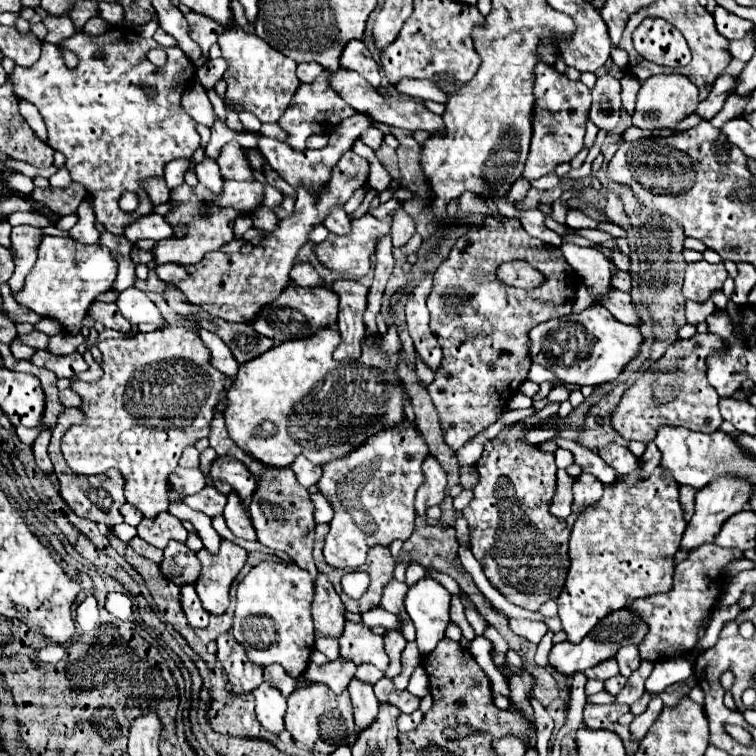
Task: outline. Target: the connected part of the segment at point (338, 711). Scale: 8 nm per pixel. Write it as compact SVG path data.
M311 681L307 687L293 691L287 697L287 715L285 715L285 727L291 733L291 737L299 743L313 745L317 737L333 739L337 743L349 743L355 735L355 719L353 719L353 707L349 691L345 689L341 695L335 695L325 683Z

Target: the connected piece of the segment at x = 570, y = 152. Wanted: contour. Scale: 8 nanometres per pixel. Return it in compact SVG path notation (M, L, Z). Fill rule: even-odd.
M537 61L535 65L535 85L533 85L535 105L533 105L533 137L529 159L523 169L523 177L527 181L539 179L557 165L569 163L583 149L585 121L589 113L589 89L581 81L569 81L563 73L545 61Z

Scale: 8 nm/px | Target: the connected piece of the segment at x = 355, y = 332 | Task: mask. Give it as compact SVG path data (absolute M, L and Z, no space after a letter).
M337 281L331 287L339 295L339 333L341 345L335 349L335 359L359 359L361 355L361 339L365 337L363 313L367 307L369 289L359 285L357 281Z

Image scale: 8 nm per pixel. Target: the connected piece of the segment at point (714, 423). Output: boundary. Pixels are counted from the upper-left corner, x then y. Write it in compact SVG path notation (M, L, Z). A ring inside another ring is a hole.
M693 335L691 339L673 341L663 357L659 357L643 375L625 391L621 403L611 413L613 429L627 441L651 441L659 425L691 427L693 431L717 431L723 423L719 415L719 395L705 379L705 357L721 349L717 335Z

